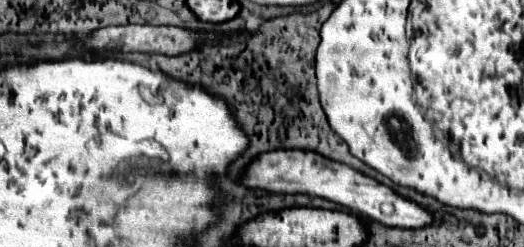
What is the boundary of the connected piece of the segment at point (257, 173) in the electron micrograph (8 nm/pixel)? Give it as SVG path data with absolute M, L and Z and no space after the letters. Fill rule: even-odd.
M275 150L261 154L249 168L243 178L245 186L251 188L265 188L269 192L285 192L285 194L309 194L327 198L331 202L337 202L351 212L357 212L361 216L367 216L379 224L395 226L395 228L423 228L427 224L427 212L419 208L417 204L397 196L391 188L385 184L379 184L377 180L353 170L347 164L329 160L317 152L299 152L299 150Z

